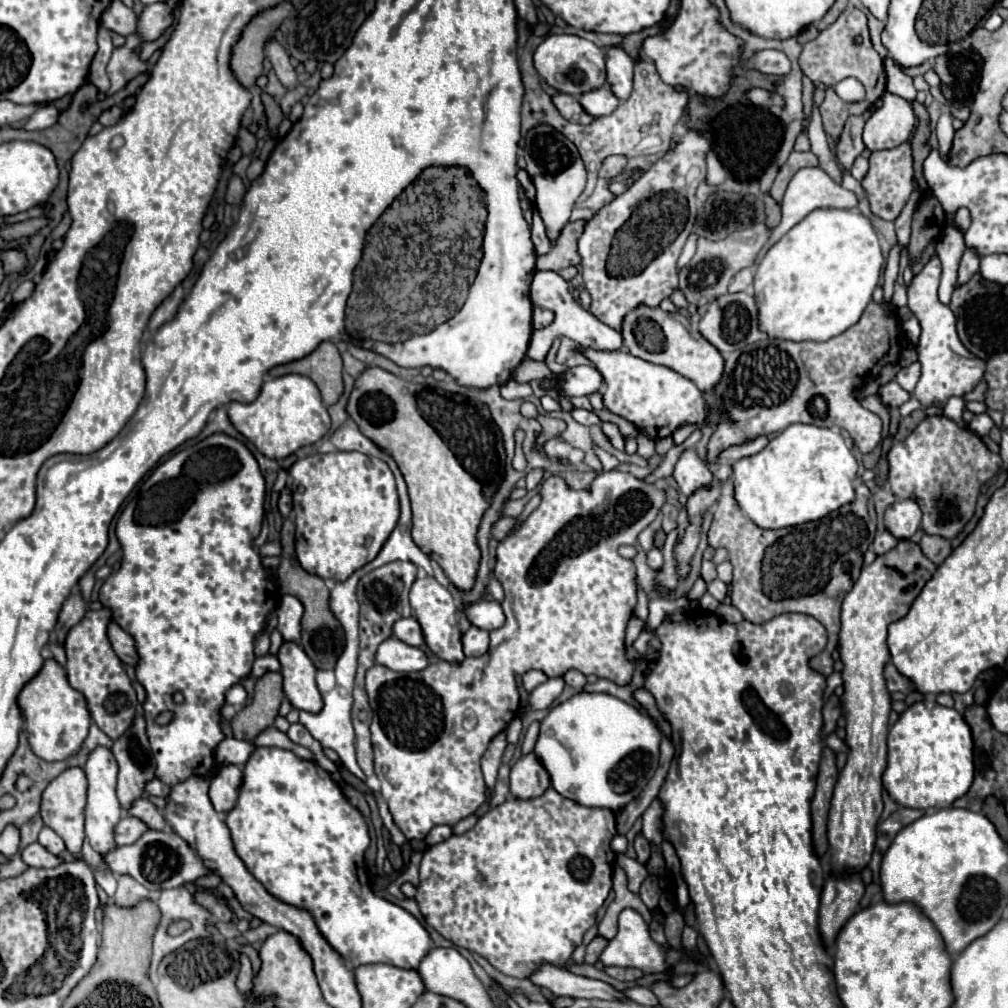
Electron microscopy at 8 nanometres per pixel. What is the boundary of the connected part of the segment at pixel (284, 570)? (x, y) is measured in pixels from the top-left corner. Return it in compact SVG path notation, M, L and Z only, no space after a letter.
M290 519L284 521L282 531L280 531L280 543L282 543L282 561L280 567L276 569L276 581L280 591L290 593L290 595L298 595L298 599L302 599L304 603L304 617L302 617L302 641L300 647L306 651L306 655L312 659L312 663L316 665L316 669L334 669L336 661L344 649L344 629L338 623L338 619L332 615L330 607L328 607L328 597L330 591L324 585L324 579L310 575L308 571L304 571L296 559L296 551L294 551L294 523Z

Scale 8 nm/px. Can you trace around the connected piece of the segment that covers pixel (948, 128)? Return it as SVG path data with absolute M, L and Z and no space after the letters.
M942 113L942 115L940 115L936 133L938 133L938 141L940 141L942 159L946 161L946 147L950 147L950 139L954 137L954 127L952 127L952 115L950 115L950 113Z

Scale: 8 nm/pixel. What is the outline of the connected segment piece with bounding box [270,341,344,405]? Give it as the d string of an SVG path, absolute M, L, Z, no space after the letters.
M330 341L320 343L318 349L312 351L304 359L290 361L290 363L270 369L272 377L280 377L280 375L288 375L288 373L298 373L298 375L310 377L318 385L326 405L334 405L340 399L340 395L344 393L342 357L340 357L336 345Z

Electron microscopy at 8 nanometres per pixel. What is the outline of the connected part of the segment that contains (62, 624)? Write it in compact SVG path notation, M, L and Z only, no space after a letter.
M74 591L66 599L66 603L64 603L62 611L60 611L60 617L58 617L58 625L54 629L54 633L58 637L58 643L64 643L66 633L70 631L70 627L74 627L84 617L84 613L86 613L86 603L84 603L80 591Z

